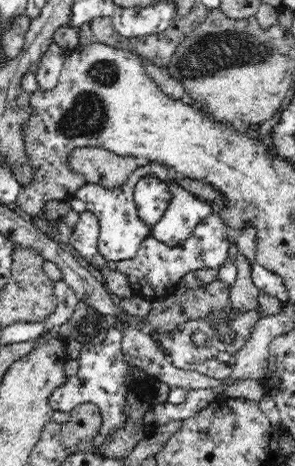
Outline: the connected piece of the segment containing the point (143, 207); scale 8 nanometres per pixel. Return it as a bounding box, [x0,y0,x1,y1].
[133,177,171,227]

